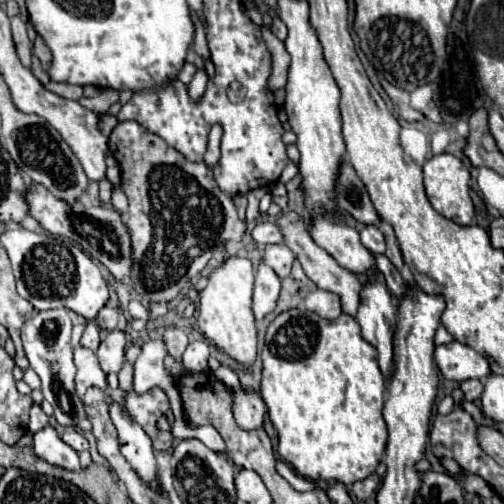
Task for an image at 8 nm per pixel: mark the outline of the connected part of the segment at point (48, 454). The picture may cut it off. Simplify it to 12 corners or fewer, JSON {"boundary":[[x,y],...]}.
{"boundary":[[52,425],[34,433],[40,459],[80,471],[78,453]]}

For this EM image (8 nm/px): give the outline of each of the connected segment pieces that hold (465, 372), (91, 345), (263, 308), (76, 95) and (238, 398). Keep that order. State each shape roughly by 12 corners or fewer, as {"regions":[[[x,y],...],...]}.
{"regions":[[[458,341],[438,345],[434,361],[450,381],[484,379],[488,361]],[[86,325],[80,343],[92,351],[98,349],[100,329]],[[260,263],[254,283],[254,315],[274,311],[280,279]],[[70,83],[46,85],[48,91],[58,93],[66,99],[80,99],[82,87]],[[252,391],[234,393],[234,421],[244,431],[264,427],[266,405]]]}

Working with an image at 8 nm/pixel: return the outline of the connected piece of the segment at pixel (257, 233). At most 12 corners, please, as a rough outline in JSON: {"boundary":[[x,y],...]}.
{"boundary":[[262,221],[252,229],[260,245],[282,243],[282,233],[272,221]]}

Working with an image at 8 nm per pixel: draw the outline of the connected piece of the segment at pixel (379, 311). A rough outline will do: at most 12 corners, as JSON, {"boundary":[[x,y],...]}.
{"boundary":[[366,281],[356,321],[394,371],[396,307],[382,281]]}

